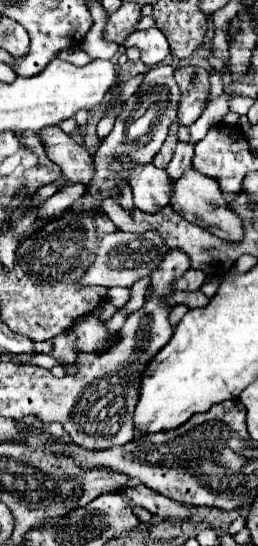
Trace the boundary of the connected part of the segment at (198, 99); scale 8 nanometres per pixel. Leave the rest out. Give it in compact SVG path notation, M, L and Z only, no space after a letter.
M199 66L177 68L177 84L181 84L181 114L177 114L177 122L181 126L193 124L205 110L211 90L209 76L209 70Z

